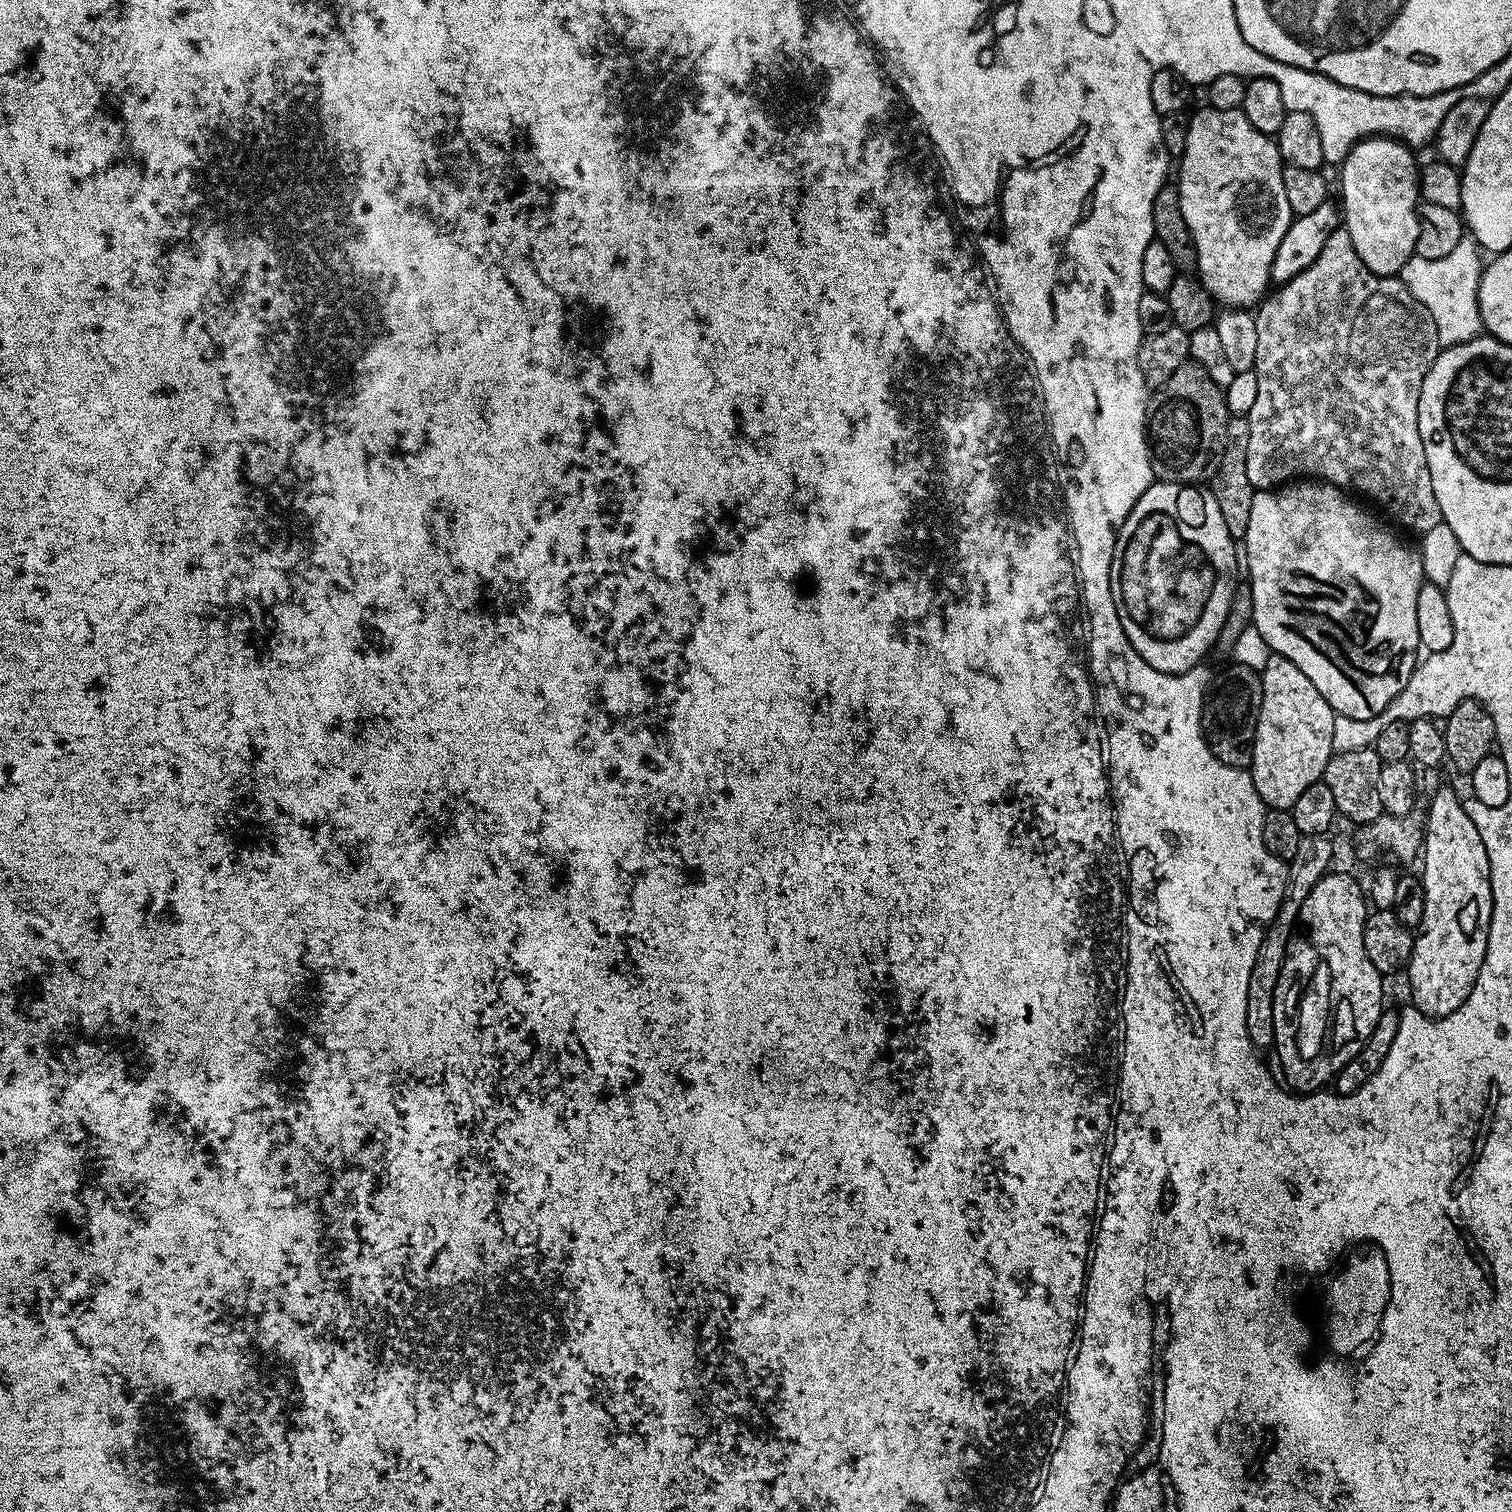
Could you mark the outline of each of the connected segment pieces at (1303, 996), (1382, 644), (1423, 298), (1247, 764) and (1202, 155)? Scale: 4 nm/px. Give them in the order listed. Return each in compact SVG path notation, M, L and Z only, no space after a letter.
M1329 871L1327 876L1323 876L1314 890L1310 890L1306 902L1302 902L1298 931L1288 943L1286 962L1274 990L1274 1053L1280 1059L1283 1079L1300 1094L1311 1094L1331 1085L1342 1066L1346 1066L1346 1062L1362 1050L1380 1013L1386 1008L1384 984L1380 981L1383 980L1382 974L1374 962L1366 958L1364 923L1370 909L1365 889L1360 889L1354 877L1336 871Z
M1315 478L1305 479L1303 482L1289 482L1281 487L1268 490L1253 491L1250 502L1250 526L1246 526L1244 542L1249 554L1249 570L1247 579L1252 585L1254 610L1252 611L1252 624L1266 638L1269 649L1277 656L1285 656L1310 682L1314 690L1326 698L1332 711L1338 716L1354 719L1373 719L1382 714L1386 703L1384 688L1395 689L1398 684L1396 672L1400 672L1401 681L1408 680L1416 668L1418 655L1421 651L1418 638L1418 590L1426 583L1423 574L1423 558L1414 547L1407 548L1382 521L1376 516L1371 516L1359 499L1353 498L1345 489L1336 487L1335 484L1325 484Z
M1464 235L1446 254L1446 258L1427 260L1421 256L1411 256L1398 273L1398 279L1408 287L1410 294L1434 318L1438 330L1438 342L1445 348L1470 342L1481 335L1480 311L1478 310L1478 282L1482 271L1481 249L1471 235Z
M1233 663L1231 667L1218 673L1216 681L1207 685L1200 728L1214 758L1221 760L1228 768L1251 769L1258 714L1262 710L1262 682L1260 672L1255 668L1238 663Z
M1201 108L1201 112L1191 113L1186 150L1178 160L1182 214L1186 214L1186 226L1190 226L1198 250L1196 266L1200 281L1212 299L1228 310L1248 310L1265 299L1272 279L1274 254L1278 254L1278 246L1294 219L1290 202L1286 202L1286 186L1282 186L1286 165L1280 159L1275 139L1254 130L1243 110Z

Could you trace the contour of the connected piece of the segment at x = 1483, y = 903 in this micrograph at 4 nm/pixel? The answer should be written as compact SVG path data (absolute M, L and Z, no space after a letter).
M1438 789L1428 804L1428 821L1422 835L1425 913L1414 932L1406 977L1412 987L1411 1003L1433 1018L1450 1014L1466 1002L1486 958L1492 917L1490 858L1486 858L1482 834L1470 822L1464 806L1465 801L1456 797L1454 789Z

